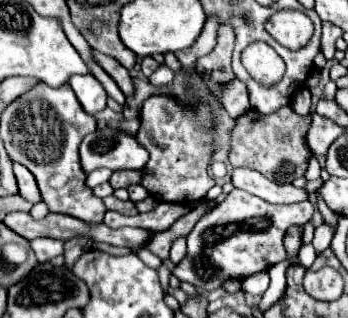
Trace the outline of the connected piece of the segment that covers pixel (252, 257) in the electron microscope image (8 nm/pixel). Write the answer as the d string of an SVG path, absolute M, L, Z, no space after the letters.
M231 190L225 200L191 230L187 236L187 258L175 266L173 274L199 290L217 290L225 280L243 280L283 260L299 264L297 256L289 258L283 238L291 226L303 226L311 220L313 212L311 202L275 206L249 192Z

